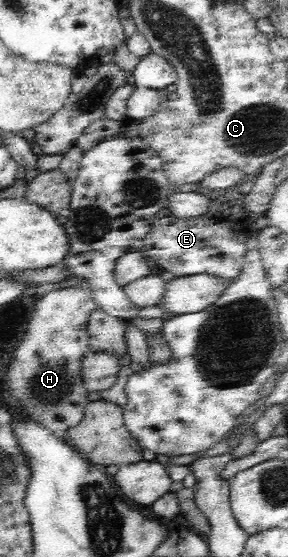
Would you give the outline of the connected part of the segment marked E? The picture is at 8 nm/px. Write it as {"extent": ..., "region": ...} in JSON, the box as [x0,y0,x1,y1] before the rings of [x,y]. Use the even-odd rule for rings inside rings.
{"extent":[140,214,246,279],"region":[[[168,214],[152,225],[140,251],[149,261],[154,261],[166,272],[172,272],[174,277],[212,274],[223,279],[234,279],[241,271],[246,244],[236,238],[238,234],[228,226],[228,222],[208,224],[208,220],[209,215],[203,218],[177,218]]]}

